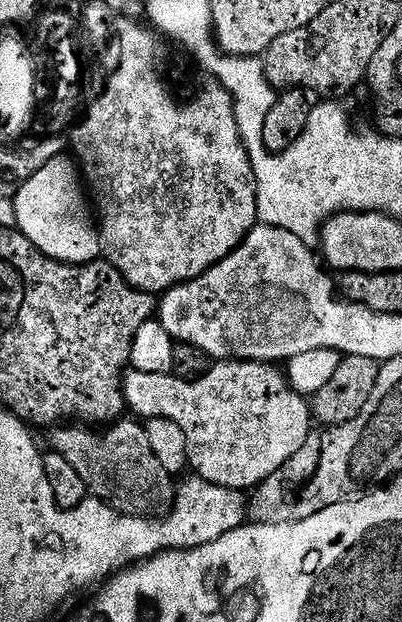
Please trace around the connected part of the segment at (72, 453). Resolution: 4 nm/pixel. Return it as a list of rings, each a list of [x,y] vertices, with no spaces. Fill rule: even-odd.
[[[118,419],[108,427],[90,427],[85,423],[65,423],[54,428],[49,437],[48,448],[54,453],[63,455],[79,479],[83,479],[86,490],[102,506],[113,509],[122,517],[163,517],[173,507],[173,500],[177,497],[174,474],[168,473],[163,468],[163,463],[155,455],[155,450],[147,439],[147,431],[144,424],[137,419]]]

